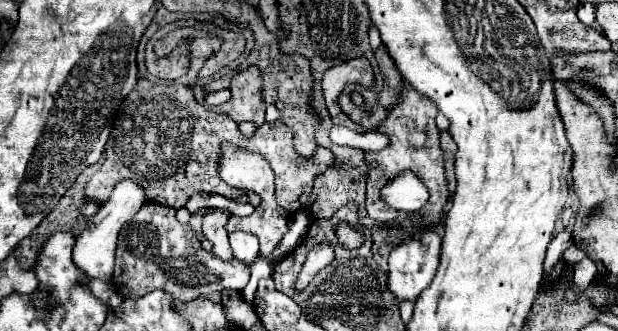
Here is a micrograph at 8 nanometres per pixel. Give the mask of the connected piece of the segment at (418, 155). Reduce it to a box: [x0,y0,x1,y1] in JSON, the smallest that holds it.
[366,86,450,230]

